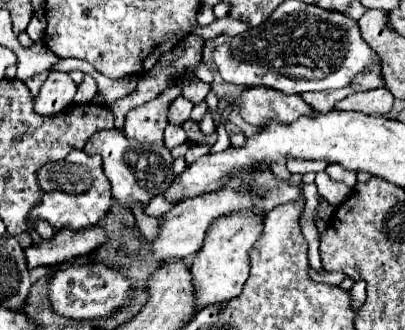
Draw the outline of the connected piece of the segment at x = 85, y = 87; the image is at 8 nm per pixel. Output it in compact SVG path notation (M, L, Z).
M86 75L84 81L78 85L78 93L76 93L76 97L74 97L74 103L92 101L94 95L96 95L96 81L94 81L90 75Z

